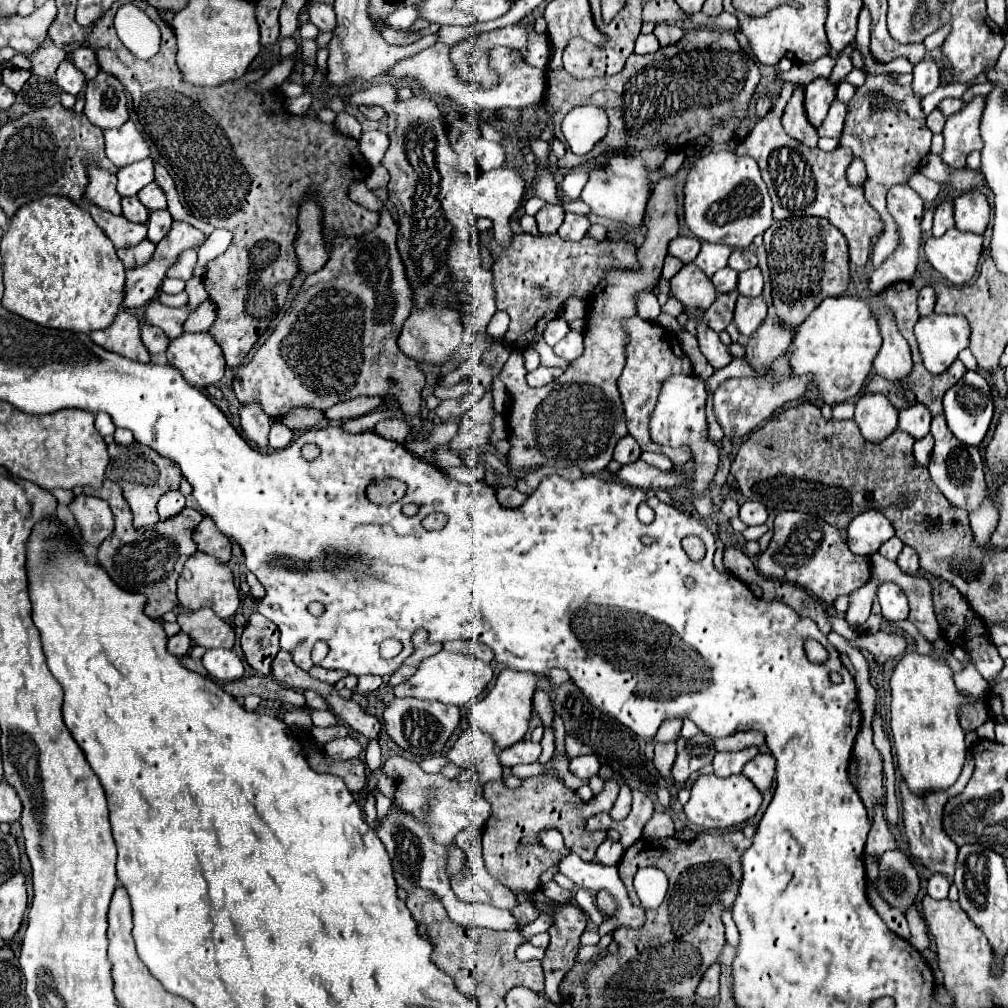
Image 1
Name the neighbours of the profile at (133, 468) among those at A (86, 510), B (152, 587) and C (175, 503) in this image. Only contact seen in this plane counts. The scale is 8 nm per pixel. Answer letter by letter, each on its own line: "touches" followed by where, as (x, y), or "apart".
A: apart
B: touches (129, 505)
C: touches (159, 498)

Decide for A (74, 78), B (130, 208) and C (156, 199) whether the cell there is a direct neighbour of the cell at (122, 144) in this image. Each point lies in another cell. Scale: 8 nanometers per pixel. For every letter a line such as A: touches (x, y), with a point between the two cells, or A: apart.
A: apart
B: apart
C: apart

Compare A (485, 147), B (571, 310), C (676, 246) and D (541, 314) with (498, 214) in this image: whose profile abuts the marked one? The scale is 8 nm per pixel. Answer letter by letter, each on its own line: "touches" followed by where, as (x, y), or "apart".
A: touches (495, 168)
B: apart
C: apart
D: touches (501, 243)

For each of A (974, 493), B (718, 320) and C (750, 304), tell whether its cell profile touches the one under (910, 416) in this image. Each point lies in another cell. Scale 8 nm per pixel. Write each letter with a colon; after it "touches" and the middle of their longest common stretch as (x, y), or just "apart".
A: touches (929, 424)
B: apart
C: apart

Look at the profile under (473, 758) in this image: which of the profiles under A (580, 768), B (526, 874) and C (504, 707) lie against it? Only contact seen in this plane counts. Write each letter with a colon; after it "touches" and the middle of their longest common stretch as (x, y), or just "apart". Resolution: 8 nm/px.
A: apart
B: touches (492, 781)
C: touches (487, 733)

